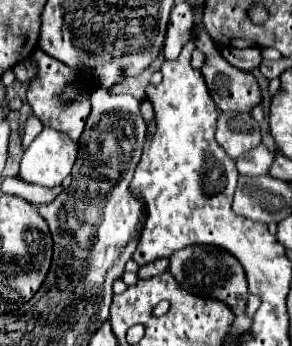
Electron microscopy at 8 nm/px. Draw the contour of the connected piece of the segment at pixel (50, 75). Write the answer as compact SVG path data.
M36 50L30 58L38 62L38 76L30 82L30 88L28 88L28 102L34 110L34 114L42 120L44 126L66 132L70 136L70 140L78 144L80 134L86 124L86 118L90 114L90 92L82 90L82 94L78 94L76 98L62 100L64 90L68 86L74 86L74 82L78 82L78 70L70 70L70 66L50 58L48 54L42 54L42 50Z

